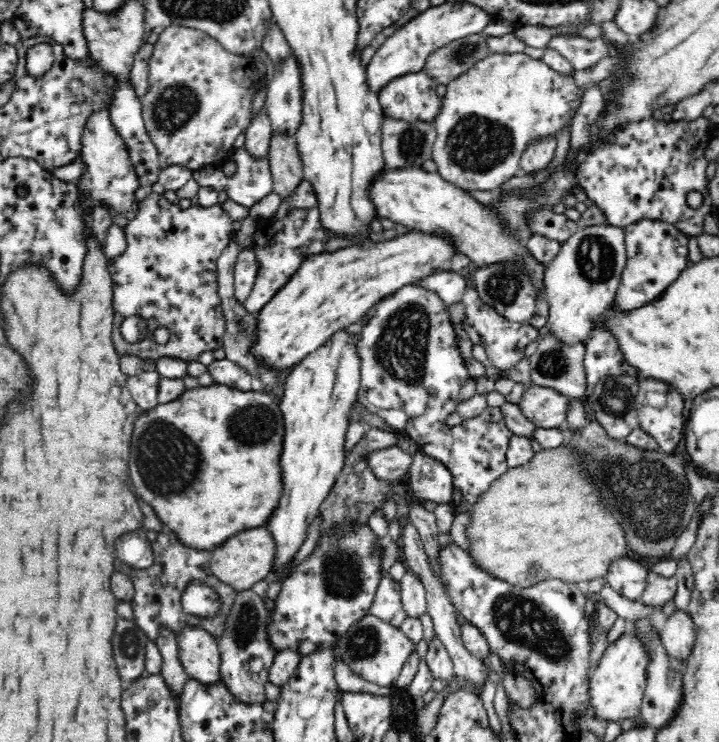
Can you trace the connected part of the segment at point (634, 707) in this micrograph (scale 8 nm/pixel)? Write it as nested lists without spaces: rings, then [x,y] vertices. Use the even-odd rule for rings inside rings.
[[[634,632],[625,635],[606,647],[594,674],[590,676],[590,705],[604,723],[619,722],[627,726],[628,721],[641,714],[646,686],[646,666],[649,656],[646,647],[638,641]]]

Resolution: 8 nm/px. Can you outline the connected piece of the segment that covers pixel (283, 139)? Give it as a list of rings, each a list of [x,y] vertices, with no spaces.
[[[272,135],[268,157],[273,178],[273,192],[283,201],[291,197],[304,180],[304,166],[296,151],[294,136]]]

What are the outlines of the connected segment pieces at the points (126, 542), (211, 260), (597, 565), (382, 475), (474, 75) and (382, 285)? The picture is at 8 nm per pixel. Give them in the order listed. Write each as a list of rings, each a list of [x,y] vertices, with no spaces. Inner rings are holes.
[[[143,528],[130,532],[130,536],[122,536],[120,544],[116,544],[117,560],[122,562],[126,570],[148,569],[154,562],[151,543]]]
[[[150,191],[146,198],[138,203],[136,216],[122,227],[126,237],[126,250],[107,262],[113,280],[113,346],[118,357],[136,356],[154,362],[162,357],[170,357],[190,362],[197,360],[202,352],[214,352],[223,348],[225,317],[217,293],[217,258],[230,244],[230,240],[235,238],[232,222],[220,204],[206,208],[197,203],[182,209],[176,202],[169,202],[162,193],[154,191]],[[130,316],[140,316],[145,321],[149,330],[146,340],[130,343],[122,338],[120,327]],[[160,327],[170,331],[170,340],[165,346],[156,344],[152,336]]]
[[[562,447],[538,452],[530,462],[509,467],[490,484],[486,500],[478,504],[478,516],[468,517],[465,537],[470,559],[488,575],[509,582],[515,588],[530,588],[550,579],[585,586],[592,579],[606,575],[609,565],[630,550],[622,526],[600,506],[598,492],[584,469],[584,458]]]
[[[392,446],[367,453],[366,463],[379,479],[391,482],[404,477],[412,464],[412,458],[397,446]]]
[[[491,53],[478,60],[476,64],[472,64],[472,68],[469,68],[466,72],[463,72],[458,78],[451,80],[446,85],[446,93],[444,98],[442,98],[441,112],[433,120],[434,128],[436,129],[436,140],[434,141],[432,154],[430,154],[430,159],[436,163],[437,173],[444,177],[450,183],[456,185],[458,188],[470,190],[494,190],[504,184],[507,180],[510,180],[512,176],[518,175],[521,166],[521,155],[525,152],[525,149],[531,144],[536,143],[538,136],[548,136],[548,134],[554,134],[562,128],[564,124],[564,112],[566,112],[566,120],[570,120],[574,114],[579,110],[579,105],[581,104],[582,90],[574,84],[574,78],[568,76],[566,80],[560,78],[553,68],[548,67],[546,63],[542,60],[538,60],[526,53],[510,53],[510,54],[500,54]]]
[[[410,228],[408,232],[396,234],[392,239],[376,241],[370,244],[370,248],[350,246],[306,257],[290,280],[257,315],[258,328],[256,328],[255,347],[252,350],[254,359],[258,359],[258,363],[268,364],[272,371],[278,370],[278,372],[302,362],[306,354],[312,354],[318,348],[322,348],[336,332],[359,322],[380,300],[390,297],[406,285],[416,285],[418,281],[431,274],[450,269],[449,263],[457,253],[459,252],[454,244],[450,243],[449,239],[443,238],[443,235],[434,235],[434,232],[427,234]]]

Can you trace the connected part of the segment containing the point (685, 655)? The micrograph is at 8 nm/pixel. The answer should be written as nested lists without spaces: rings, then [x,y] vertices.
[[[676,608],[668,615],[659,634],[670,657],[684,661],[689,658],[695,643],[696,631],[694,621],[686,610]]]

